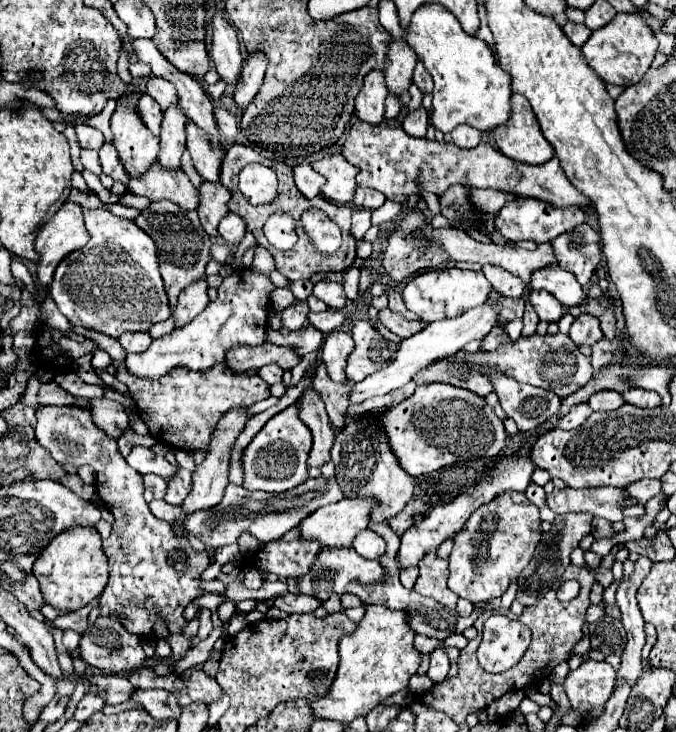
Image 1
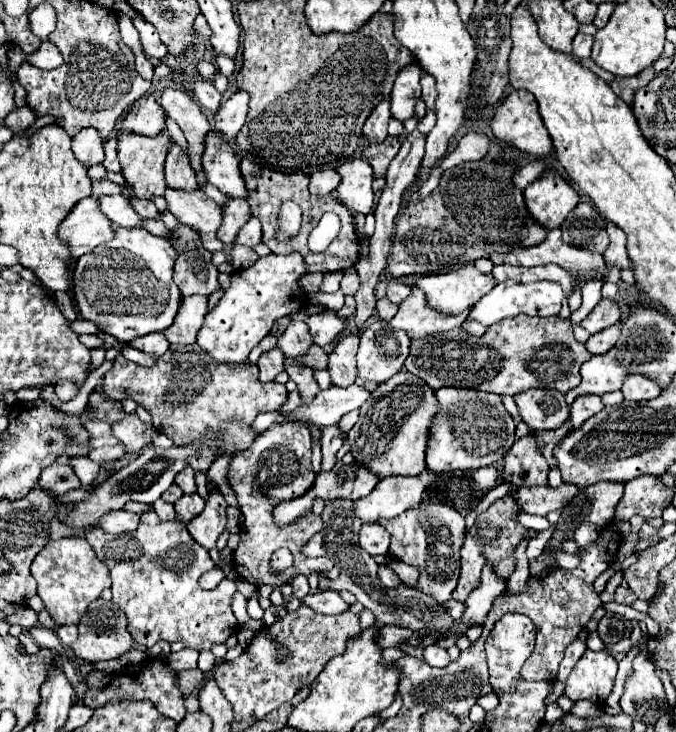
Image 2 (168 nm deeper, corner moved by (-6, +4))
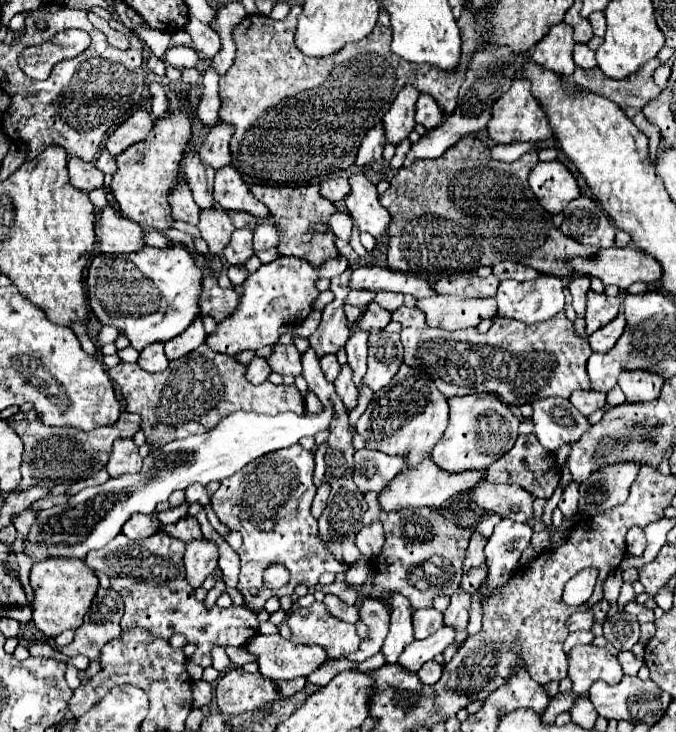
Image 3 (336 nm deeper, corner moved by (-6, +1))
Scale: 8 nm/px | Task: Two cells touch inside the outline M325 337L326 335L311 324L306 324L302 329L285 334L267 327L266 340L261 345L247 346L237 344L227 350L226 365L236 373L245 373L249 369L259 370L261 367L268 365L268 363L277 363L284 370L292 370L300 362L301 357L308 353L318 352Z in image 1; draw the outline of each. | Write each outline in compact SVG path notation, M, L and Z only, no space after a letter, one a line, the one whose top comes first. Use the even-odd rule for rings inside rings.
M306 324L302 329L281 333L279 330L266 328L266 340L268 343L278 346L291 347L299 358L308 353L318 352L326 335L321 333L311 324Z
M267 340L259 346L237 344L226 352L226 365L236 373L259 370L268 363L277 363L284 370L292 370L299 362L300 358L291 347L271 344Z

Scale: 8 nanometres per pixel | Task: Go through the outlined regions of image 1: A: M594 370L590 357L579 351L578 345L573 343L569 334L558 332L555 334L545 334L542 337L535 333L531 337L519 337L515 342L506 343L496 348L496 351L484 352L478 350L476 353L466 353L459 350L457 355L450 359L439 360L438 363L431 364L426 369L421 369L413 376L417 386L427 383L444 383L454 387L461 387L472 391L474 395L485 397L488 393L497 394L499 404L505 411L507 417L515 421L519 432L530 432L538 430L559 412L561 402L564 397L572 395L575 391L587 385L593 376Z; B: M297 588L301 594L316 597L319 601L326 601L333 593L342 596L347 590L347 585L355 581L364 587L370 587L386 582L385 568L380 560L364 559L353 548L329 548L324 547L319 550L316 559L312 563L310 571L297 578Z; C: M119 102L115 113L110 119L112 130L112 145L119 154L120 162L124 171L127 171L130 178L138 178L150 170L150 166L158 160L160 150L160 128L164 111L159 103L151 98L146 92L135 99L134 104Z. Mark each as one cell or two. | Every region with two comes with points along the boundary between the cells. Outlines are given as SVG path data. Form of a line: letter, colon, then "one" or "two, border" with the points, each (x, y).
A: two, border (492, 391), (489, 375), (494, 370), (499, 370), (521, 382), (552, 390), (562, 399)
B: one
C: two, border (134, 103), (139, 117), (150, 132), (157, 136)

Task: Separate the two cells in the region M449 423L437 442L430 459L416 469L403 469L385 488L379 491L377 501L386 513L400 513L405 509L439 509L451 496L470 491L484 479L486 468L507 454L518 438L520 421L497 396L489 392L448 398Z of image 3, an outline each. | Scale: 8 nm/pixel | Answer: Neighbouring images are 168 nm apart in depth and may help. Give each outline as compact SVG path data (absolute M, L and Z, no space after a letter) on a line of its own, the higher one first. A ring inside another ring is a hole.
M489 392L448 398L449 423L437 442L430 459L445 473L468 470L486 471L507 454L518 438L520 421L497 396Z
M425 459L416 469L403 469L395 475L385 488L379 491L377 501L381 510L386 513L400 513L405 509L432 508L439 509L445 501L451 501L451 496L457 498L461 491L470 491L484 479L484 471L468 470L451 474L438 468L431 459Z

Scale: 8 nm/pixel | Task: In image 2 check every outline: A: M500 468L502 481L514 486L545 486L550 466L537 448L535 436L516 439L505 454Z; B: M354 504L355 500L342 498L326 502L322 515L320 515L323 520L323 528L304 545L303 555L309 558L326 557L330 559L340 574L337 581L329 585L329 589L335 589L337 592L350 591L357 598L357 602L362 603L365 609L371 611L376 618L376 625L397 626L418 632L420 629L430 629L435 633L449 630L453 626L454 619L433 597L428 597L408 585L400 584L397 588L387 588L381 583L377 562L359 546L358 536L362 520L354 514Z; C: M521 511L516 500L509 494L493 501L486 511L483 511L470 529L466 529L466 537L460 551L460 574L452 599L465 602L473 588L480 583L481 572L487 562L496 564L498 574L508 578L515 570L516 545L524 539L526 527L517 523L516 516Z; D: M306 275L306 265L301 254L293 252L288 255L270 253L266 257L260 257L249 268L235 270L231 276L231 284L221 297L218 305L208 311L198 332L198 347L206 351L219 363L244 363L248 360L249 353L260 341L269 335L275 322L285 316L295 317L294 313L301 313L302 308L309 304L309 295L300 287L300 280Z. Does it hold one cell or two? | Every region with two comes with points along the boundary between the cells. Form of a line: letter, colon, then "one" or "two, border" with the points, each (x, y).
A: one
B: one
C: one
D: one

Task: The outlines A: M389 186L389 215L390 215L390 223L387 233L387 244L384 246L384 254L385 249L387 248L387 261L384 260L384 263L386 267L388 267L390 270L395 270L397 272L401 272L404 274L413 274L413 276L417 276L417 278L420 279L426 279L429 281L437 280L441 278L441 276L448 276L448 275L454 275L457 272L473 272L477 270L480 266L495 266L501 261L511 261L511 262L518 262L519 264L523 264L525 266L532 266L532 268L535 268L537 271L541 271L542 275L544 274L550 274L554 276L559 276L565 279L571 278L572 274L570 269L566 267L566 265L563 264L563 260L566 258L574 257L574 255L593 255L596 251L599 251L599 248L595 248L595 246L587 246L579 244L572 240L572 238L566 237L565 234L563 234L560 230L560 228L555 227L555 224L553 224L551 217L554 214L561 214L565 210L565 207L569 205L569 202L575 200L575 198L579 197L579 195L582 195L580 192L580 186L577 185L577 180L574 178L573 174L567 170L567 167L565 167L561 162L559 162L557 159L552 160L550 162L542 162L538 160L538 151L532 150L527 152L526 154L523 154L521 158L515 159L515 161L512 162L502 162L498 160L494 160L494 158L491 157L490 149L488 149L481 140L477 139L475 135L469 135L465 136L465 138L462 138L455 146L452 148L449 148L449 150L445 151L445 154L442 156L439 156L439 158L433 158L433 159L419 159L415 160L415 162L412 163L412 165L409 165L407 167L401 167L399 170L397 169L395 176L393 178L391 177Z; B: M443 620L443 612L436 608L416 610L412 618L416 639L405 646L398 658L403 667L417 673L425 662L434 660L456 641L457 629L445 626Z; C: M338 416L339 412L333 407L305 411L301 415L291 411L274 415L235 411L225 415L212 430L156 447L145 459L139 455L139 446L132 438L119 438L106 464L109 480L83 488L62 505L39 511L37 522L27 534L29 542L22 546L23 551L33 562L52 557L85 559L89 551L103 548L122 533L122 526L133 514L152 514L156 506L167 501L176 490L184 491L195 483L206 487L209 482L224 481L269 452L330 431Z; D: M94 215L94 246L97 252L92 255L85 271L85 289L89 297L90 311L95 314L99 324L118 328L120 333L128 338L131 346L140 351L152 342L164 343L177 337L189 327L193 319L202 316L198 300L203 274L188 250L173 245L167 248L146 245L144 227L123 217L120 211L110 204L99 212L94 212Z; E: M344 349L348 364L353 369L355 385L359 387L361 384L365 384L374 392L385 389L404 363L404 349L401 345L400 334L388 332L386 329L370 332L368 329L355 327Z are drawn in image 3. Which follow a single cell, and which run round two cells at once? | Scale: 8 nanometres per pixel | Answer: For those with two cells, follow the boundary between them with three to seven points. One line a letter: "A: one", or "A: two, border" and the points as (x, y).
A: two, border (540, 161), (527, 176), (528, 186), (540, 205), (551, 215)
B: two, border (444, 625), (429, 635), (416, 639)
C: two, border (142, 459), (141, 466), (135, 471), (120, 473), (110, 477)
D: two, border (145, 245), (131, 252), (97, 252)
E: two, border (371, 332), (367, 339), (367, 367), (362, 375), (362, 383)

